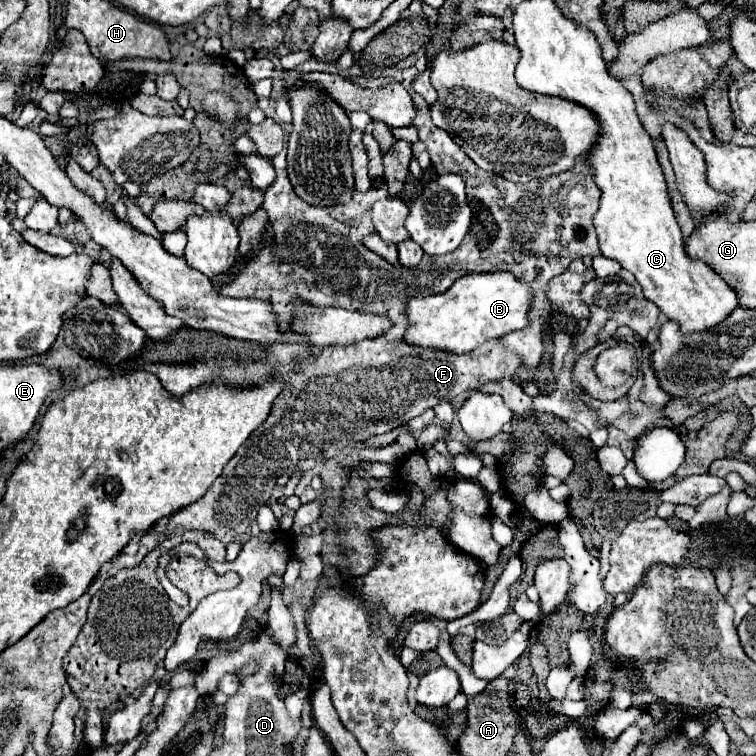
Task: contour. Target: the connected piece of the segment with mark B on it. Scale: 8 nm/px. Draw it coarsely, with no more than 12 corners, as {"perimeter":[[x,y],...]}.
{"perimeter":[[466,274],[408,300],[406,342],[464,354],[530,324],[530,286]]}

